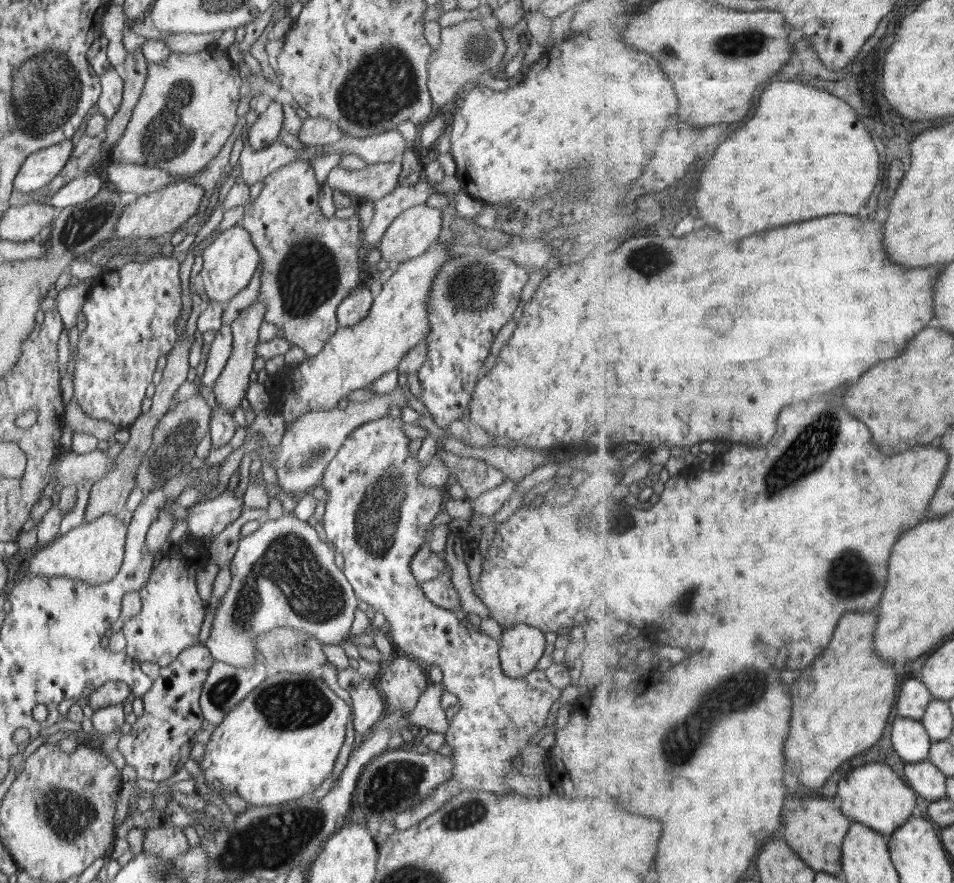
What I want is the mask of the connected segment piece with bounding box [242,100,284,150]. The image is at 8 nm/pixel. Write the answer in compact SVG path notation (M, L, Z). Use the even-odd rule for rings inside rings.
M273 100L266 111L257 117L250 131L245 130L242 137L244 140L248 138L248 144L254 150L262 150L272 146L278 139L284 122L283 104Z

